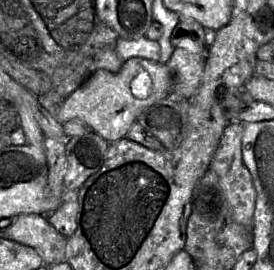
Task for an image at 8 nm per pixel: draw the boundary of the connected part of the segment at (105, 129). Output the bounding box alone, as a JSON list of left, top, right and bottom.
[53,57,172,143]

